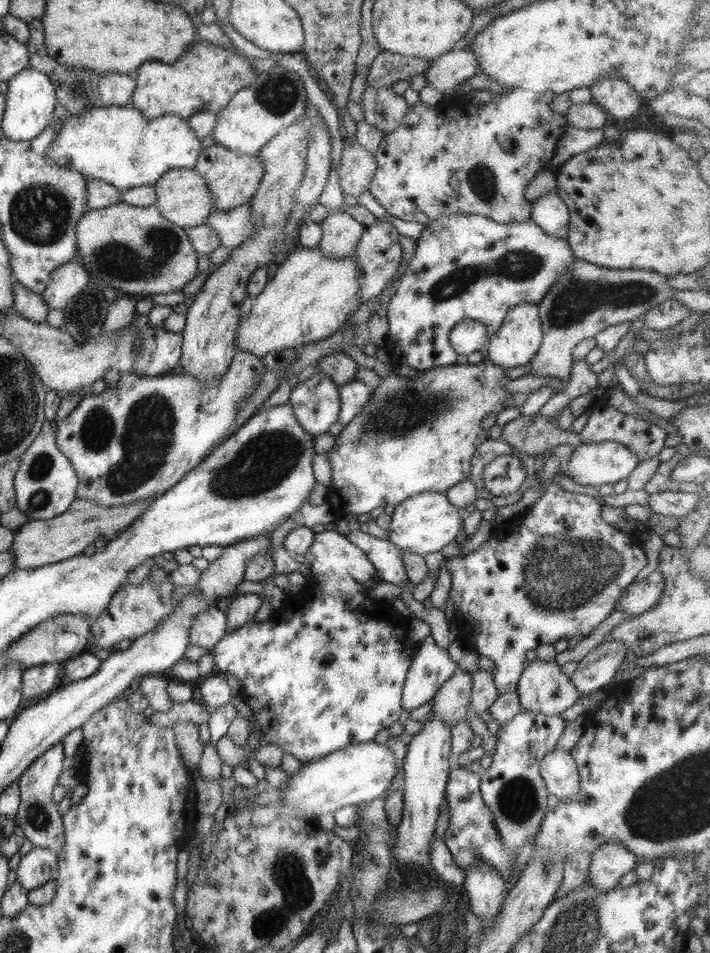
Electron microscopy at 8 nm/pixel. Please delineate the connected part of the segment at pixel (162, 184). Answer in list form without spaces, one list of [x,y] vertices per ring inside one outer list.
[[[172,169],[165,172],[153,185],[156,193],[155,205],[161,215],[172,224],[184,227],[197,227],[205,224],[205,220],[213,210],[213,200],[209,188],[193,169]]]

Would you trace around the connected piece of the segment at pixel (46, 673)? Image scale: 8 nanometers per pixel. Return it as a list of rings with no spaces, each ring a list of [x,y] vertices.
[[[60,663],[27,668],[21,678],[23,698],[44,698],[60,683]]]

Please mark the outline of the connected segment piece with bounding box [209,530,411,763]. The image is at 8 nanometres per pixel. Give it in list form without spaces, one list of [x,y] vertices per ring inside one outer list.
[[[325,530],[320,534],[315,534],[314,542],[308,552],[304,553],[304,558],[304,566],[310,570],[312,579],[306,580],[307,583],[304,584],[303,590],[297,595],[287,594],[283,606],[279,610],[272,611],[267,621],[251,620],[234,632],[226,633],[209,653],[214,657],[214,674],[223,675],[225,672],[230,672],[240,680],[240,694],[248,704],[248,708],[251,708],[252,716],[256,718],[259,743],[261,742],[262,745],[278,744],[283,752],[290,753],[300,762],[307,763],[312,762],[312,759],[324,758],[350,744],[373,742],[380,730],[384,730],[394,724],[396,720],[404,718],[401,696],[411,660],[405,651],[410,641],[407,627],[398,624],[391,612],[385,612],[388,610],[387,607],[383,611],[379,609],[379,602],[370,597],[370,590],[381,583],[381,578],[363,550],[360,550],[346,536],[342,536],[337,531]]]

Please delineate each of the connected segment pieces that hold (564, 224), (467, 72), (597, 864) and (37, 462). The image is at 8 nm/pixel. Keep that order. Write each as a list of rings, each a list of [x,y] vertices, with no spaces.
[[[557,190],[532,201],[531,219],[548,235],[567,238],[569,208],[557,195]]]
[[[460,46],[432,59],[423,74],[427,86],[433,86],[434,90],[445,94],[454,91],[459,84],[478,71],[475,53]]]
[[[621,843],[599,846],[593,853],[587,880],[597,890],[617,888],[624,874],[637,865],[637,858]]]
[[[45,419],[40,434],[31,442],[20,460],[20,468],[14,476],[16,508],[28,517],[29,521],[51,520],[70,508],[76,497],[78,477],[68,457],[60,452],[55,443],[56,422]]]

